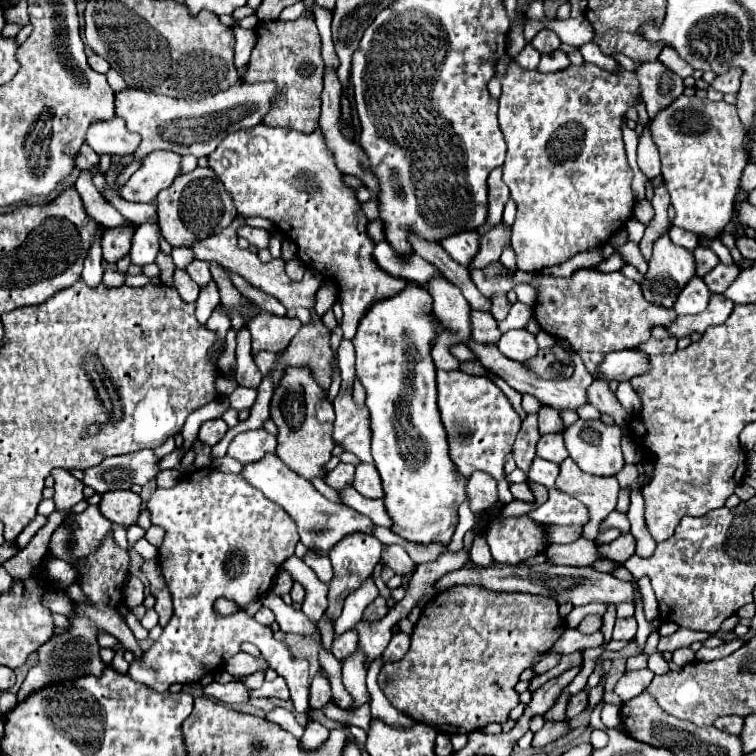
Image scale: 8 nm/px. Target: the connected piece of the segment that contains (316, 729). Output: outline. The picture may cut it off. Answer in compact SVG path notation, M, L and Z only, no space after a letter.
M309 718L307 728L305 728L304 734L301 736L301 740L299 740L299 744L301 744L303 750L313 752L315 748L321 748L321 746L327 742L327 738L329 738L329 730L327 730L323 724L319 724L317 720Z

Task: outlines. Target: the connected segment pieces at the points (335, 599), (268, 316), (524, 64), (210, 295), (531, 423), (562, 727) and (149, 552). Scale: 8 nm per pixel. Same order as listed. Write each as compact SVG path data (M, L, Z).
M351 534L345 536L343 542L339 542L331 552L329 552L331 564L333 564L333 578L329 582L329 608L327 614L337 618L343 610L343 600L347 598L347 594L355 592L375 570L379 558L381 558L381 542L375 536L367 536L367 534Z
M261 312L257 318L247 322L247 328L251 332L253 352L281 352L297 334L301 322L297 318L279 318L271 312Z
M527 44L527 46L515 56L515 62L517 62L521 68L535 70L537 64L539 64L539 58L541 58L541 54L539 54L531 44Z
M212 280L206 287L200 289L196 300L196 318L202 324L206 324L214 308L220 304L220 295L217 285Z
M527 414L513 446L513 458L517 462L517 468L521 468L525 474L529 472L531 460L535 458L535 444L539 436L541 434L537 430L537 414Z
M545 722L545 726L533 736L533 748L541 748L553 740L557 740L559 736L563 736L567 730L565 722Z
M145 538L143 540L139 540L135 546L133 546L145 560L149 560L149 558L157 558L157 548L155 546L151 546Z

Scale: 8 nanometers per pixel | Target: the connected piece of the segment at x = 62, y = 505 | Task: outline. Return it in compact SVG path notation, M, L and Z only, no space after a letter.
M57 468L57 470L53 470L51 476L55 478L53 500L57 504L57 510L67 510L83 500L83 482L77 480L75 476L71 476L71 472Z

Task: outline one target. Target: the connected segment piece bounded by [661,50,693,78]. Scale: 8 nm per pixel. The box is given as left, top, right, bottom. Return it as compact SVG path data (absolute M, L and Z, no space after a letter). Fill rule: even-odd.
M663 50L663 52L661 52L661 62L663 62L669 70L673 70L677 76L681 76L681 78L687 78L687 76L693 74L693 68L687 66L673 50Z

